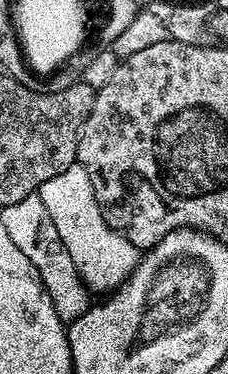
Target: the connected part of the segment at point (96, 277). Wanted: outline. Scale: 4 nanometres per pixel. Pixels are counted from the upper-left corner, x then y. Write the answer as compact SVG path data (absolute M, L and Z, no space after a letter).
M81 165L68 166L59 176L51 176L39 193L51 220L55 220L55 228L75 263L81 281L90 291L112 292L130 278L142 260L142 251L103 220L99 200L95 200L95 188L91 188L91 176L87 176Z

